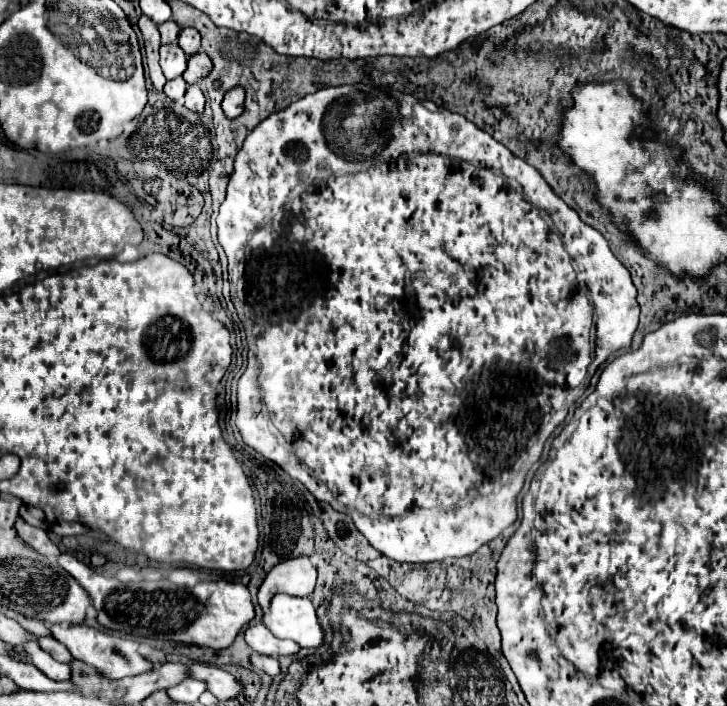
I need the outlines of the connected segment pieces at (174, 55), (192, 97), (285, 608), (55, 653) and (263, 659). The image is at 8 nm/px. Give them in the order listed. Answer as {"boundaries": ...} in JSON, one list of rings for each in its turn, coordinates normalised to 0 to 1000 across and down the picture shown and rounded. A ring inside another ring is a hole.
{"boundaries":[[[[243,61],[221,64],[221,95],[224,95],[224,106],[230,112],[252,106],[252,101],[257,98],[257,84],[260,81]]],[[[263,120],[254,132],[254,152],[271,160],[279,160],[279,149],[282,149],[282,135],[271,120]]],[[[392,840],[378,843],[362,882],[378,902],[400,905],[420,919],[436,919],[447,908],[447,894],[425,846],[403,846]]],[[[54,902],[54,916],[56,916],[59,922],[65,922],[73,933],[84,936],[84,939],[98,939],[98,936],[103,936],[103,933],[100,933],[100,928],[89,919],[89,914],[84,914],[78,905]]],[[[351,925],[351,928],[345,931],[345,942],[354,945],[354,948],[359,948],[359,950],[365,950],[365,953],[370,953],[373,959],[381,959],[381,956],[387,953],[384,936],[381,936],[381,933],[373,933],[373,931],[367,931],[367,928]]]]}

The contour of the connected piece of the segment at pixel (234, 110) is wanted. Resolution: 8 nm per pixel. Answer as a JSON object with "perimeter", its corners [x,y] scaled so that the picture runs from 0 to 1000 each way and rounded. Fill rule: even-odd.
{"perimeter":[[[320,123],[318,129],[309,132],[307,140],[307,157],[315,169],[323,169],[334,160],[334,143],[337,143],[337,126],[334,123]]]}

